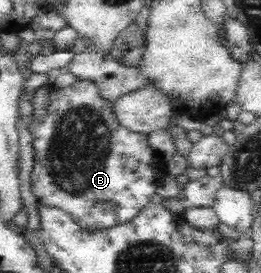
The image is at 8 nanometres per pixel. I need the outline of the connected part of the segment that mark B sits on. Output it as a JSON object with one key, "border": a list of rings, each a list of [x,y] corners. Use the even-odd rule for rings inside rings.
{"border":[[[76,80],[65,88],[57,88],[47,95],[41,118],[27,119],[32,136],[34,165],[30,175],[30,191],[37,203],[61,209],[86,231],[106,230],[134,219],[150,202],[155,189],[168,174],[165,168],[154,170],[158,153],[147,142],[147,134],[130,131],[116,119],[112,102],[104,99],[97,83]]]}

